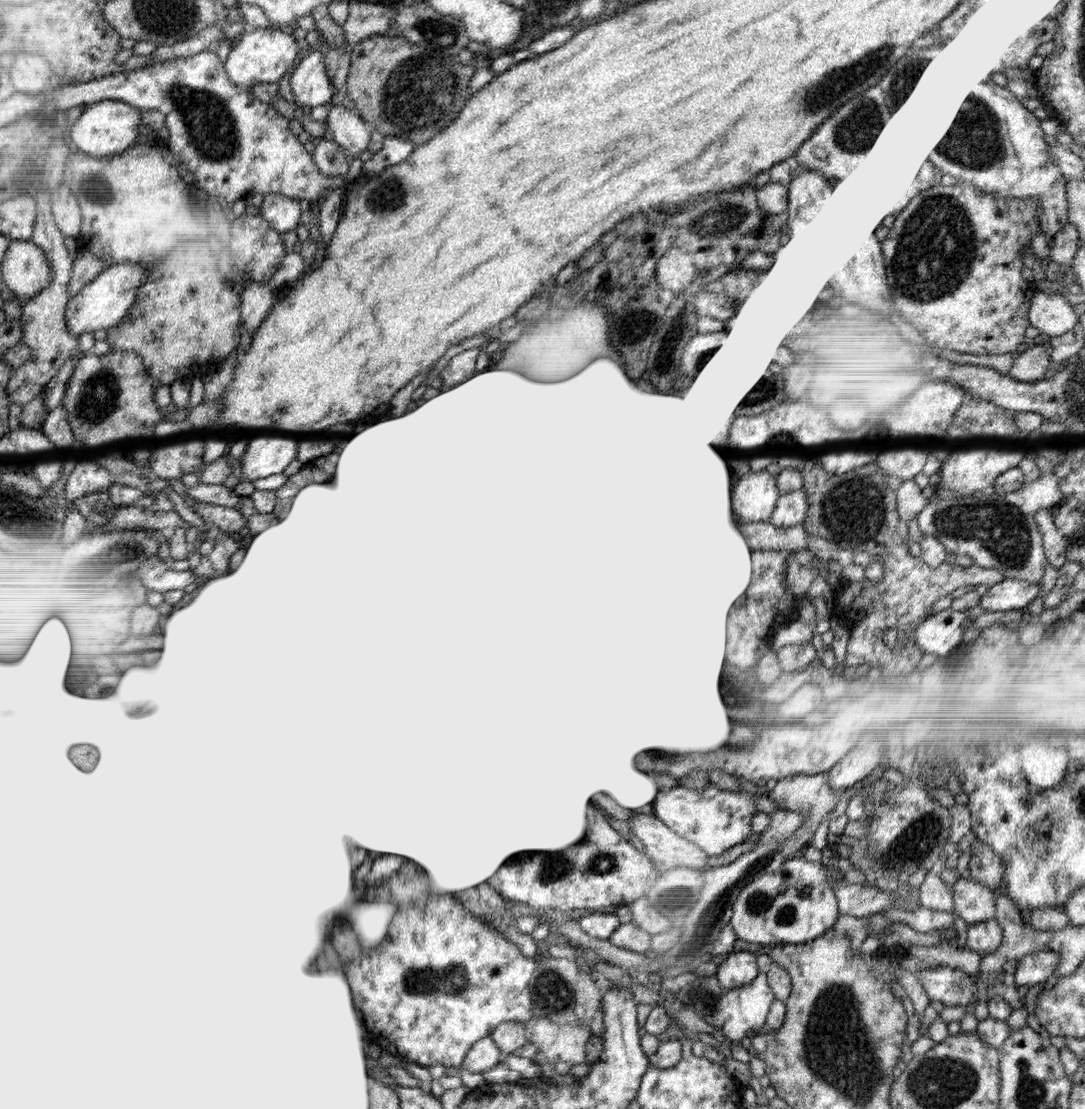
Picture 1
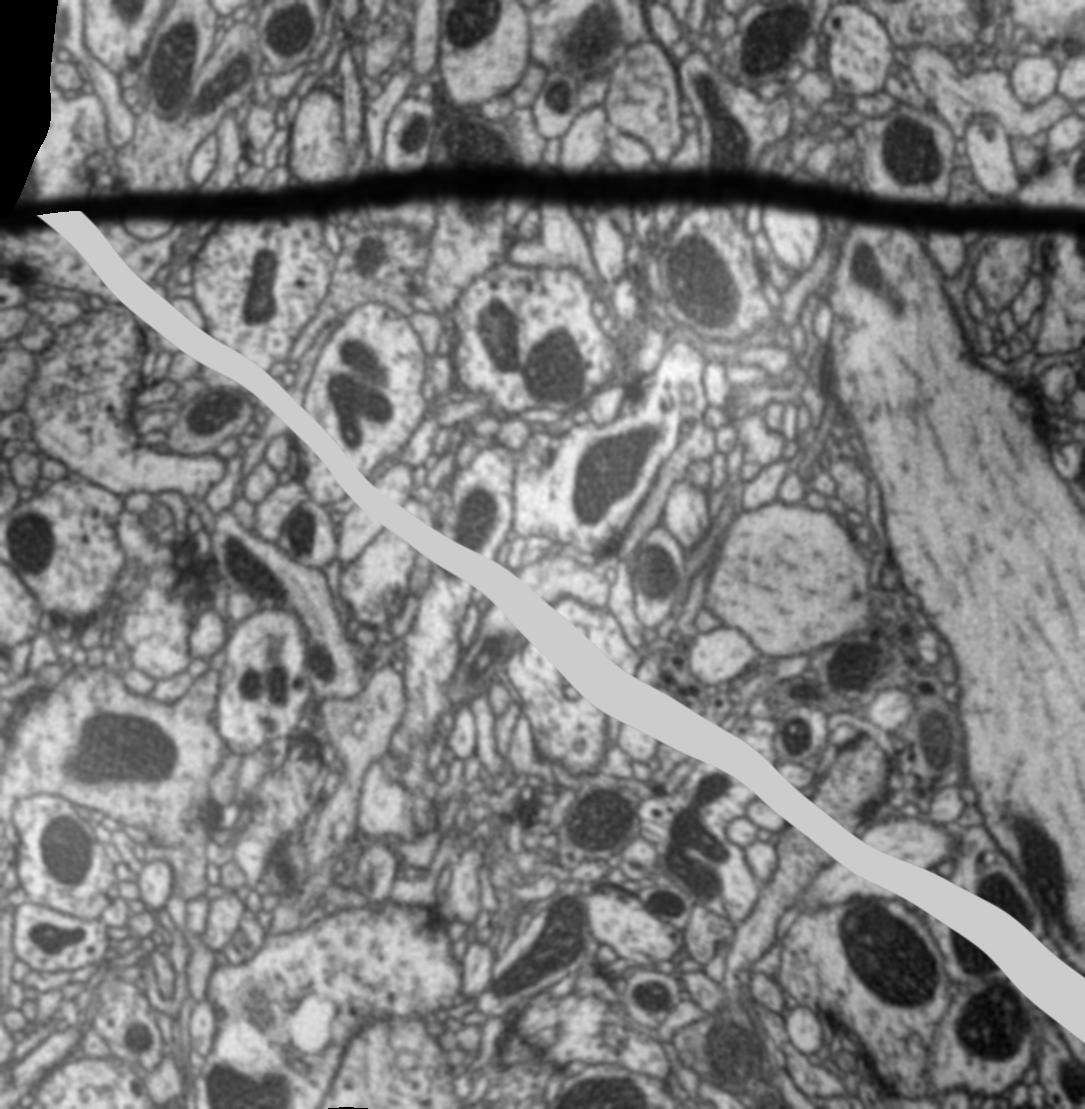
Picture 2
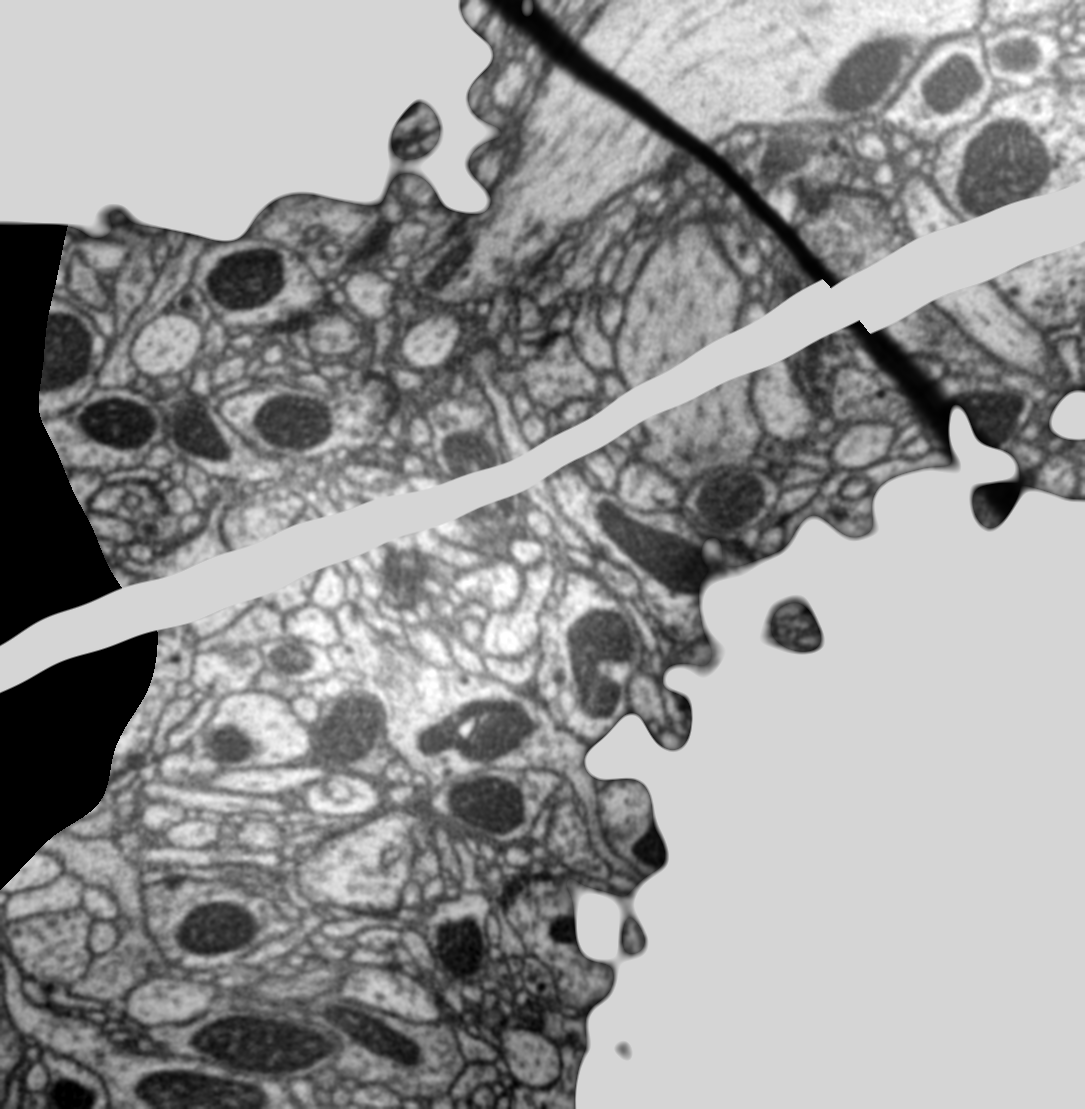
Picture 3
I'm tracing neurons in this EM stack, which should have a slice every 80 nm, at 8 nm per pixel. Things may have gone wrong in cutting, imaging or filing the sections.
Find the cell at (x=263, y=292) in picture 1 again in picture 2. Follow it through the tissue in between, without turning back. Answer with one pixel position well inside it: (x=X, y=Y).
(x=948, y=253)

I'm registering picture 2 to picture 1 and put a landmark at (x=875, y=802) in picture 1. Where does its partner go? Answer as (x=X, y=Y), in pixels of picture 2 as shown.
(x=333, y=814)

